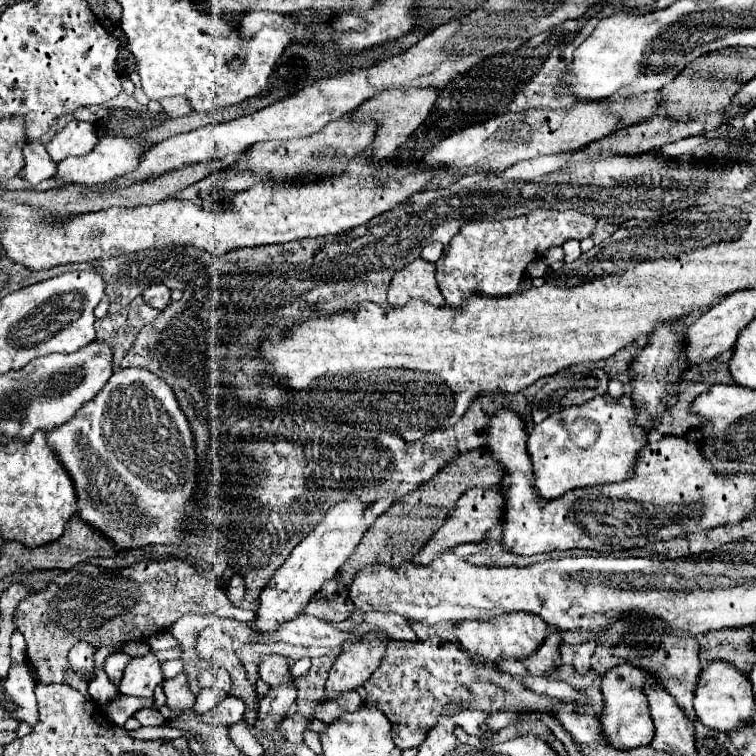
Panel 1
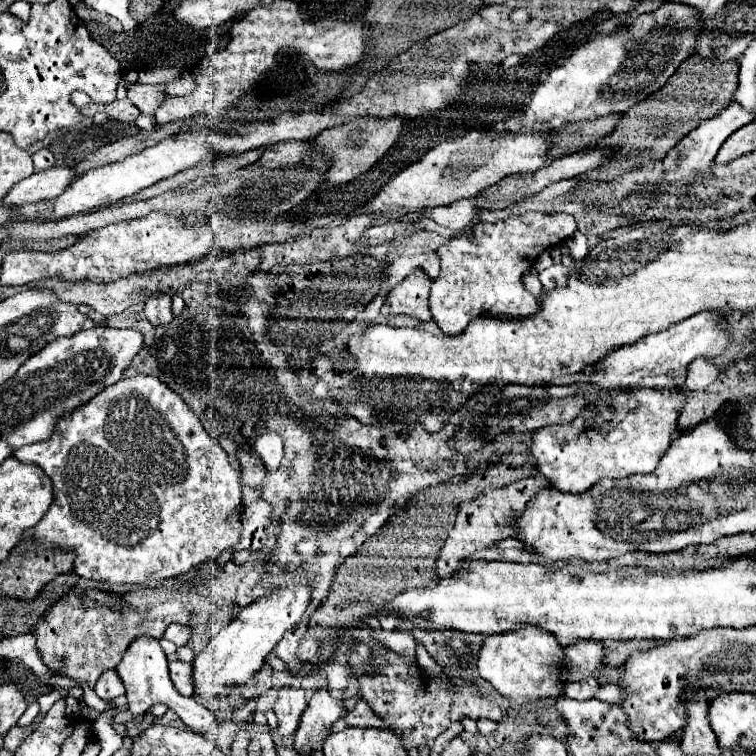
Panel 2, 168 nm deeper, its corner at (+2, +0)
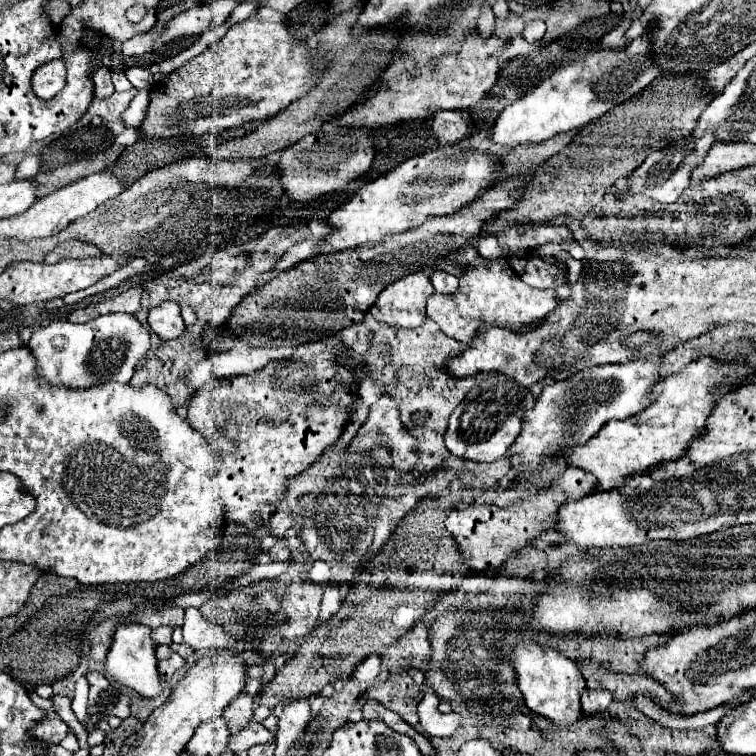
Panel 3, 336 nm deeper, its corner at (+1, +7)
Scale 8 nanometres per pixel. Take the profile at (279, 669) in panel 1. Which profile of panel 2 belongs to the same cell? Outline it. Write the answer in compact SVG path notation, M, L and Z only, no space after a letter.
M283 687L279 689L279 699L275 703L275 713L277 713L277 733L281 737L289 737L295 733L301 713L305 711L307 699L305 699L305 691L303 689L293 689L293 687Z

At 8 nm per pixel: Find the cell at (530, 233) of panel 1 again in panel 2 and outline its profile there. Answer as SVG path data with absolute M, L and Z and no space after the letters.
M525 213L521 217L507 217L495 223L481 221L473 225L473 239L455 237L437 249L441 259L441 273L433 281L429 295L429 309L433 321L445 335L461 335L471 319L479 315L507 315L529 317L541 307L541 301L523 289L521 273L539 257L541 251L563 243L577 229L575 219L565 213Z

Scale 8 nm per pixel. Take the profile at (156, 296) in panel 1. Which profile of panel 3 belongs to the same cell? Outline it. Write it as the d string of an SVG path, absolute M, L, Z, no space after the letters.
M162 302L160 306L150 308L148 324L162 340L178 338L184 332L184 320L176 302Z

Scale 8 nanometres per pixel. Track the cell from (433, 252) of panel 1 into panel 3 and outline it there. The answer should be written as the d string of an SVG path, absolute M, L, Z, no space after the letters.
M432 268L430 280L432 280L432 286L436 288L436 292L442 292L442 294L452 294L458 288L458 278L440 268Z

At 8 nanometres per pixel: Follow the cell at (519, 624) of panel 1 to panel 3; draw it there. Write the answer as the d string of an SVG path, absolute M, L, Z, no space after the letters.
M532 640L520 642L520 644L512 646L510 650L506 650L504 654L508 656L508 660L514 668L518 690L522 692L524 702L532 712L546 716L556 726L570 726L582 716L580 690L584 690L586 682L574 660L566 658L564 654L560 654L554 648L538 646Z

